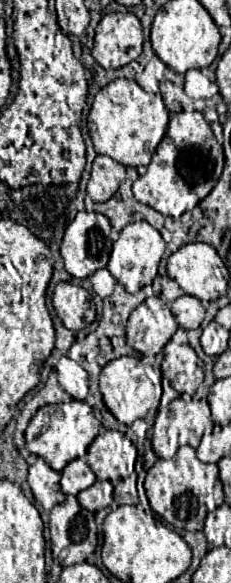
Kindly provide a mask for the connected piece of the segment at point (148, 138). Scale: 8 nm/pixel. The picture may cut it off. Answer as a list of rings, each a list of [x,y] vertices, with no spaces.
[[[117,79],[103,87],[95,95],[91,113],[87,117],[87,127],[95,151],[109,155],[125,167],[141,167],[151,161],[157,145],[167,133],[167,123],[169,111],[161,95],[147,93],[141,85],[129,79]]]

